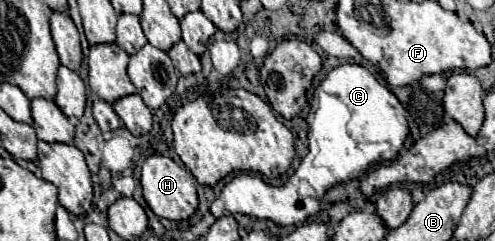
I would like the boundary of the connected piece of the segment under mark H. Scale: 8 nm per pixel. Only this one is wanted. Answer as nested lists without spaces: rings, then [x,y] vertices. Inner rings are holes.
[[[164,155],[148,157],[144,161],[144,165],[142,165],[140,183],[142,183],[142,191],[144,191],[144,199],[146,199],[148,207],[158,217],[188,219],[196,211],[196,207],[198,207],[196,189],[194,189],[194,183],[192,183],[188,171],[182,169],[180,165],[176,165],[170,157],[164,157]]]

